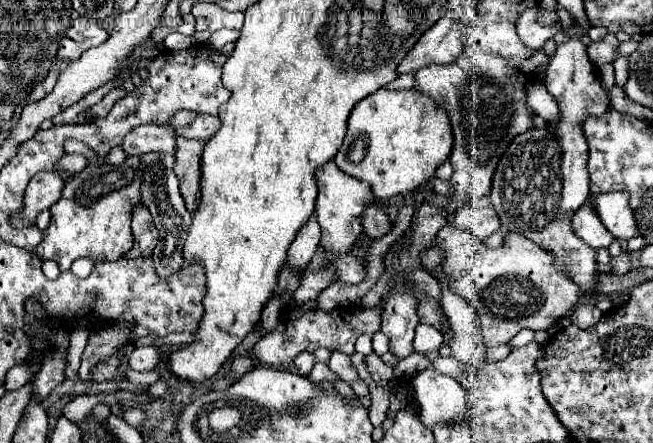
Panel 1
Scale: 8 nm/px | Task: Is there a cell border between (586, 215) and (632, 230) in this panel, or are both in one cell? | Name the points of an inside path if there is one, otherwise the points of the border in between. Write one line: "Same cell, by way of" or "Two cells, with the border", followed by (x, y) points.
Two cells, with the border (591, 198), (596, 208), (597, 216), (600, 216), (606, 229), (615, 238)

